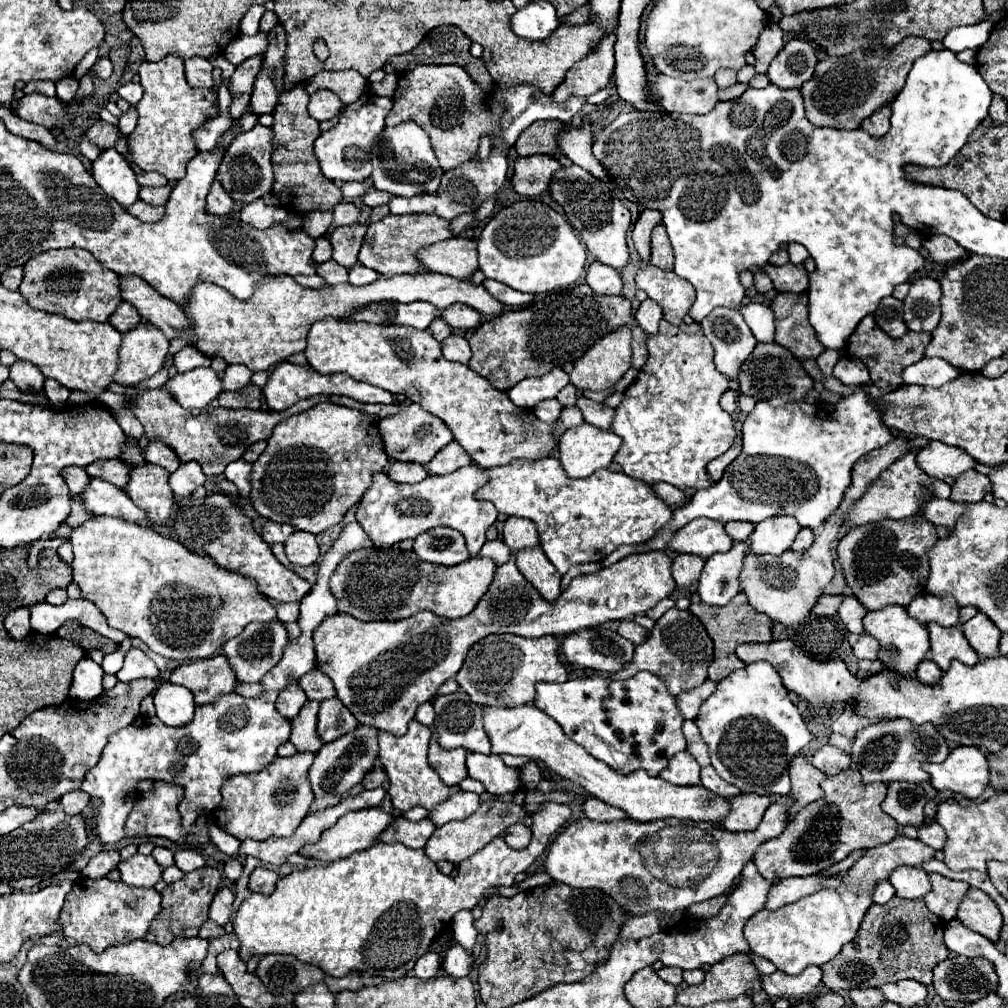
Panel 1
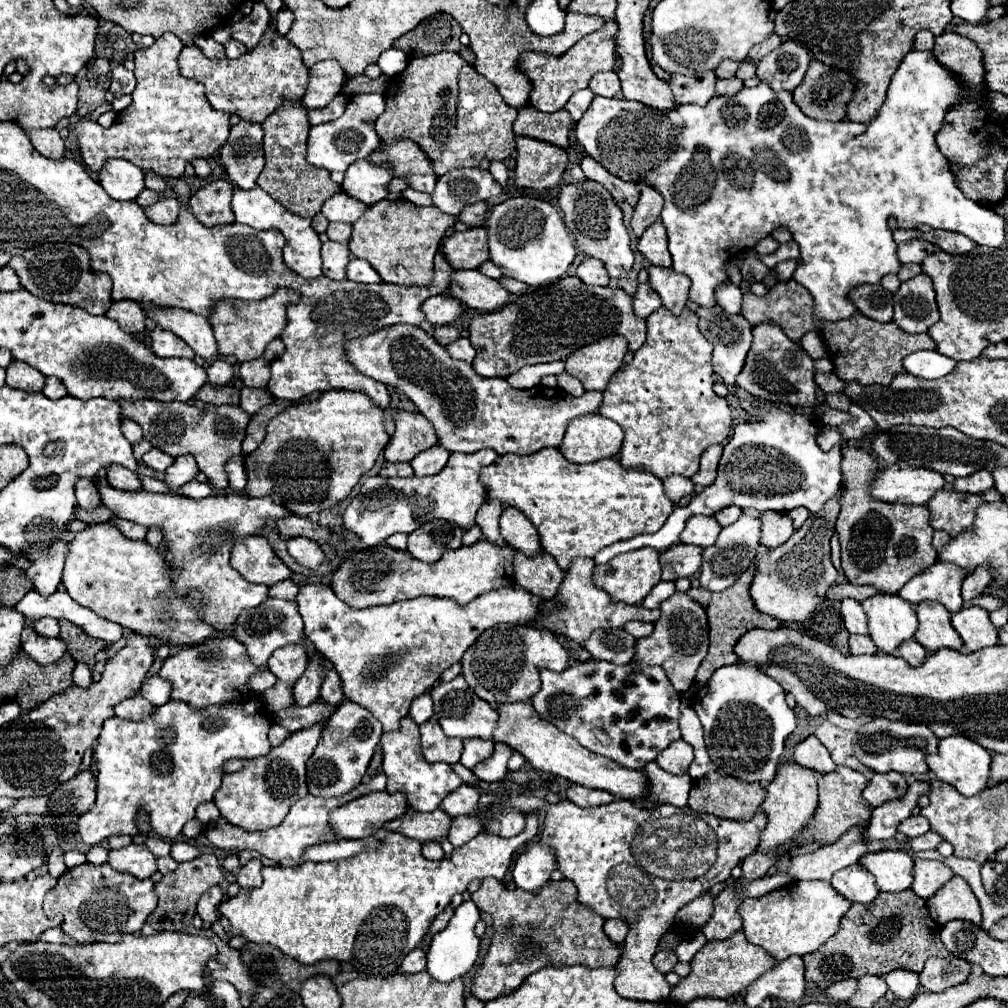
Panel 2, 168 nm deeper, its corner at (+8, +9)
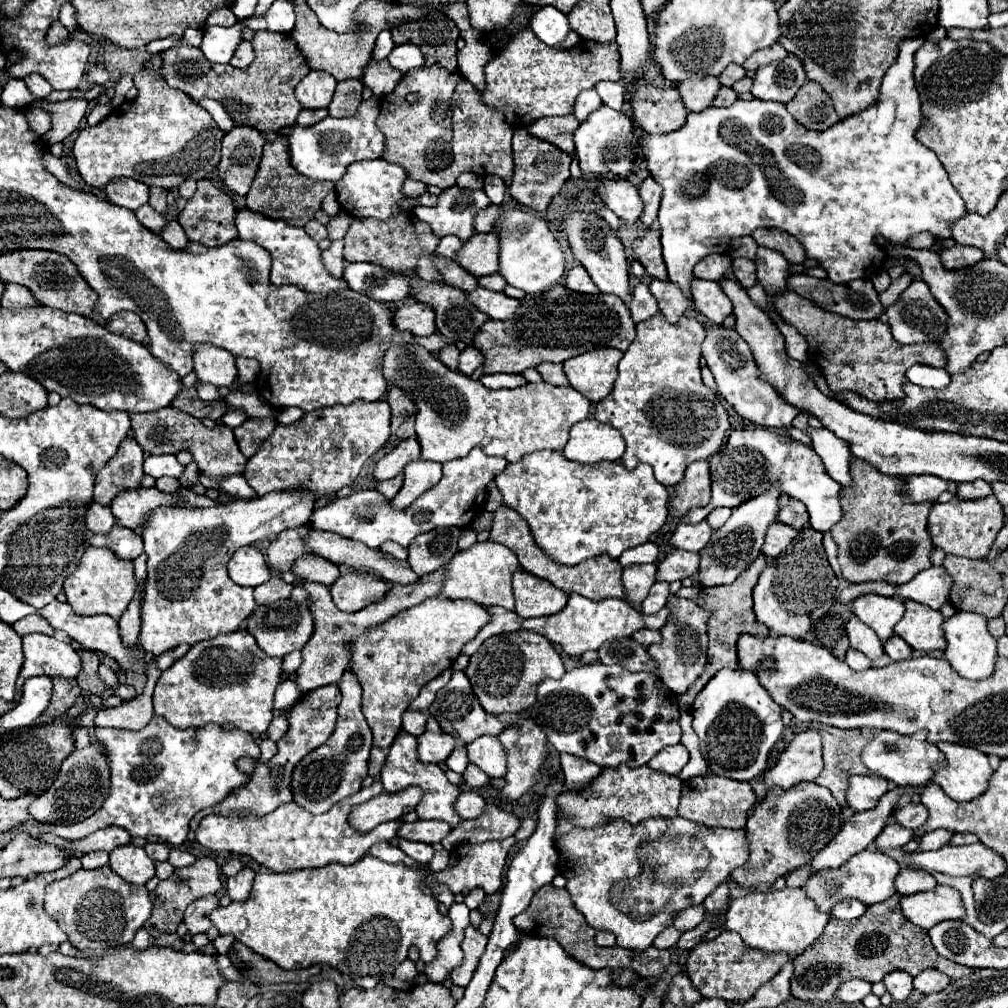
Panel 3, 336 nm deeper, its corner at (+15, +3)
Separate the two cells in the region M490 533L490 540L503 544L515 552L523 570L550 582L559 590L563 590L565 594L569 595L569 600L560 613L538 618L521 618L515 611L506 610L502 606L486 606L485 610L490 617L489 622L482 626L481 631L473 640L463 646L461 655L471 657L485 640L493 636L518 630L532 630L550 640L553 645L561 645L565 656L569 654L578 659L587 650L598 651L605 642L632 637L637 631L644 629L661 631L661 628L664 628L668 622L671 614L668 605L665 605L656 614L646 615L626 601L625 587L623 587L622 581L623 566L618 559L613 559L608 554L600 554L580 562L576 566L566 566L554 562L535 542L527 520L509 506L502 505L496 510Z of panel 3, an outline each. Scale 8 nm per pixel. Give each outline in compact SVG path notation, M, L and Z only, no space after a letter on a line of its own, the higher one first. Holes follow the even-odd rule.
M502 505L496 510L490 533L490 540L503 544L515 552L523 570L550 582L555 588L563 590L565 594L580 594L594 601L605 599L626 601L625 587L623 587L622 581L623 566L618 562L618 559L613 559L608 554L600 554L580 562L576 566L566 566L554 562L535 542L527 520L509 506Z
M575 593L569 595L564 610L551 616L521 618L515 611L506 610L502 606L486 606L485 610L487 610L490 617L489 622L482 626L481 631L477 633L473 640L463 646L461 655L471 657L485 640L493 636L517 632L518 630L532 630L532 632L537 632L537 634L541 634L541 636L550 640L553 645L561 645L565 656L569 654L569 656L575 656L575 659L578 659L587 650L598 651L605 642L623 637L632 637L637 631L644 629L661 631L671 614L668 605L665 605L656 614L646 615L628 601L620 599L594 601Z

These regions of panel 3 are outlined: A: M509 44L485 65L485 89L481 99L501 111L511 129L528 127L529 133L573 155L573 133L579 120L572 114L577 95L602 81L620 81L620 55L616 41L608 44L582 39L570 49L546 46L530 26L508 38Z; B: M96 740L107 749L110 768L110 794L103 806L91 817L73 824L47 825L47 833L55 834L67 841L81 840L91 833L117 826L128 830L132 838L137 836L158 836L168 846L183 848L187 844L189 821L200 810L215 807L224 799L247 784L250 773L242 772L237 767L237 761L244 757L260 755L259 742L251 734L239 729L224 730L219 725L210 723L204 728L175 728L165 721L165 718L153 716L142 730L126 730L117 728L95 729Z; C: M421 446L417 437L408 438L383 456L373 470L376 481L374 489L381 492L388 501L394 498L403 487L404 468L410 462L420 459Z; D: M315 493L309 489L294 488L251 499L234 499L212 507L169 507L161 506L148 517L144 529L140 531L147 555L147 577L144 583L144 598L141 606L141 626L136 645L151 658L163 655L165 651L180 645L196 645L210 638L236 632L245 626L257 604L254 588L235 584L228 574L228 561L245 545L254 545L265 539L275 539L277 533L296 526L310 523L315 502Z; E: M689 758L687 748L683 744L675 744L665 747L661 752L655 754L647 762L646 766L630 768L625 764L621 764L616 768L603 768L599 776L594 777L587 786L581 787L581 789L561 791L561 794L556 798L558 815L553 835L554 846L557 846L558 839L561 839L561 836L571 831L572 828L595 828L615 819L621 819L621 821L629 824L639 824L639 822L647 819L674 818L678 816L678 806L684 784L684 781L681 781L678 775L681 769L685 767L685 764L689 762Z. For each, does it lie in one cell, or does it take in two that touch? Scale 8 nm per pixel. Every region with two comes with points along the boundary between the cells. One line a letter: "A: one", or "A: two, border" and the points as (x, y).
A: two, border (571, 113), (539, 117), (528, 127)
B: one
C: two, border (402, 472), (392, 478), (376, 482)
D: one
E: two, border (646, 766), (648, 765), (658, 771), (677, 775)

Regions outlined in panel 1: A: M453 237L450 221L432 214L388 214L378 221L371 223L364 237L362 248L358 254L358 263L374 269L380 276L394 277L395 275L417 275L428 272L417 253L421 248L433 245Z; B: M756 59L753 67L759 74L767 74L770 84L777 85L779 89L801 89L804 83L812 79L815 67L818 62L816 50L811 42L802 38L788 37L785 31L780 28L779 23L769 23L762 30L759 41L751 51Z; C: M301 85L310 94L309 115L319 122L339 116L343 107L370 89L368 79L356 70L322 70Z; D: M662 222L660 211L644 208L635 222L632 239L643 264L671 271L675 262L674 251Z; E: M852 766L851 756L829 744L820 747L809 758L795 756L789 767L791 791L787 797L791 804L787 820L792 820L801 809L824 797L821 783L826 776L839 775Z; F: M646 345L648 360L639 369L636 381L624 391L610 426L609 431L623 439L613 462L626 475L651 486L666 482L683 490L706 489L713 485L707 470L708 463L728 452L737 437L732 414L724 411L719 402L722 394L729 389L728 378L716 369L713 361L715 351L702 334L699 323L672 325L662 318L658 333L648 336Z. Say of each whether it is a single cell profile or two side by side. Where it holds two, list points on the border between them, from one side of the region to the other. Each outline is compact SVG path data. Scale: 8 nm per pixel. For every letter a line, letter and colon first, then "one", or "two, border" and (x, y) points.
A: one
B: two, border (786, 38), (783, 47), (769, 63), (766, 70), (767, 73)
C: two, border (310, 95), (319, 88), (326, 88), (335, 92), (344, 106)
D: two, border (662, 223), (650, 235), (649, 263)
E: two, border (809, 758), (809, 762), (826, 775)
F: one

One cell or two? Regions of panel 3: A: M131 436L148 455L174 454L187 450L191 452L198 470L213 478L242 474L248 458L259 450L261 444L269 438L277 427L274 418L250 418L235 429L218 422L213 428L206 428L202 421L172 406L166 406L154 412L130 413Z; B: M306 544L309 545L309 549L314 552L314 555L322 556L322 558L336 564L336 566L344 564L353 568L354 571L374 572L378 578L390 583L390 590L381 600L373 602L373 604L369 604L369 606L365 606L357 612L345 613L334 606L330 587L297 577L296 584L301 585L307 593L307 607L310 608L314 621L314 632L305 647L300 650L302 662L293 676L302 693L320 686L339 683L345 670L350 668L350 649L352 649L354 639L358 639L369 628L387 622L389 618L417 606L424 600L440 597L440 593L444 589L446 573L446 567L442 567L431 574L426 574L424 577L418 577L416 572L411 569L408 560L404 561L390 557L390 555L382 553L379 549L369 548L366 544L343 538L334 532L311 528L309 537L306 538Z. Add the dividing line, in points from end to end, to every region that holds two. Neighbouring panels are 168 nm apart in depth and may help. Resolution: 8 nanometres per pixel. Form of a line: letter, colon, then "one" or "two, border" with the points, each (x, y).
A: two, border (232, 429), (232, 434), (239, 450), (247, 458)
B: two, border (419, 577), (411, 584), (390, 584)

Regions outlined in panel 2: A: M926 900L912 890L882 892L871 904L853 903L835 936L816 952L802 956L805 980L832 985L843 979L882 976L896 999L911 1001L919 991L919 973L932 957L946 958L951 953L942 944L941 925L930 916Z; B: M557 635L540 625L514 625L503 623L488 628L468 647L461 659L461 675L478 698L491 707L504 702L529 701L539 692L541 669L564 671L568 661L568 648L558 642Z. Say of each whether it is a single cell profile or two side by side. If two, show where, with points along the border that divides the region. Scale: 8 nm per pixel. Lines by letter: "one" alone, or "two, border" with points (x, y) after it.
A: two, border (918, 973), (911, 969), (896, 968), (882, 976)
B: one

